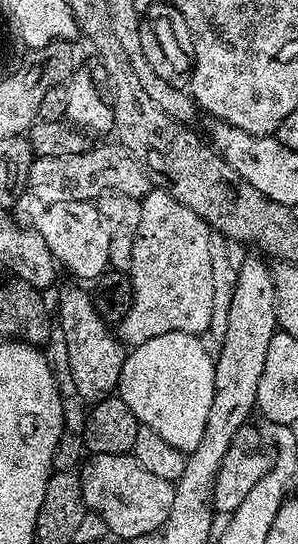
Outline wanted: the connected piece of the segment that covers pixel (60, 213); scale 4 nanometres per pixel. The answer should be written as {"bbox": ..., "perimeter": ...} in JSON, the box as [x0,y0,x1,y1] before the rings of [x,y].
{"bbox":[31,197,110,280],"perimeter":[[[57,197],[33,216],[31,225],[40,233],[57,263],[76,277],[73,279],[95,280],[109,269],[110,236],[106,236],[106,228],[102,224],[102,216],[98,216],[95,201]]]}

